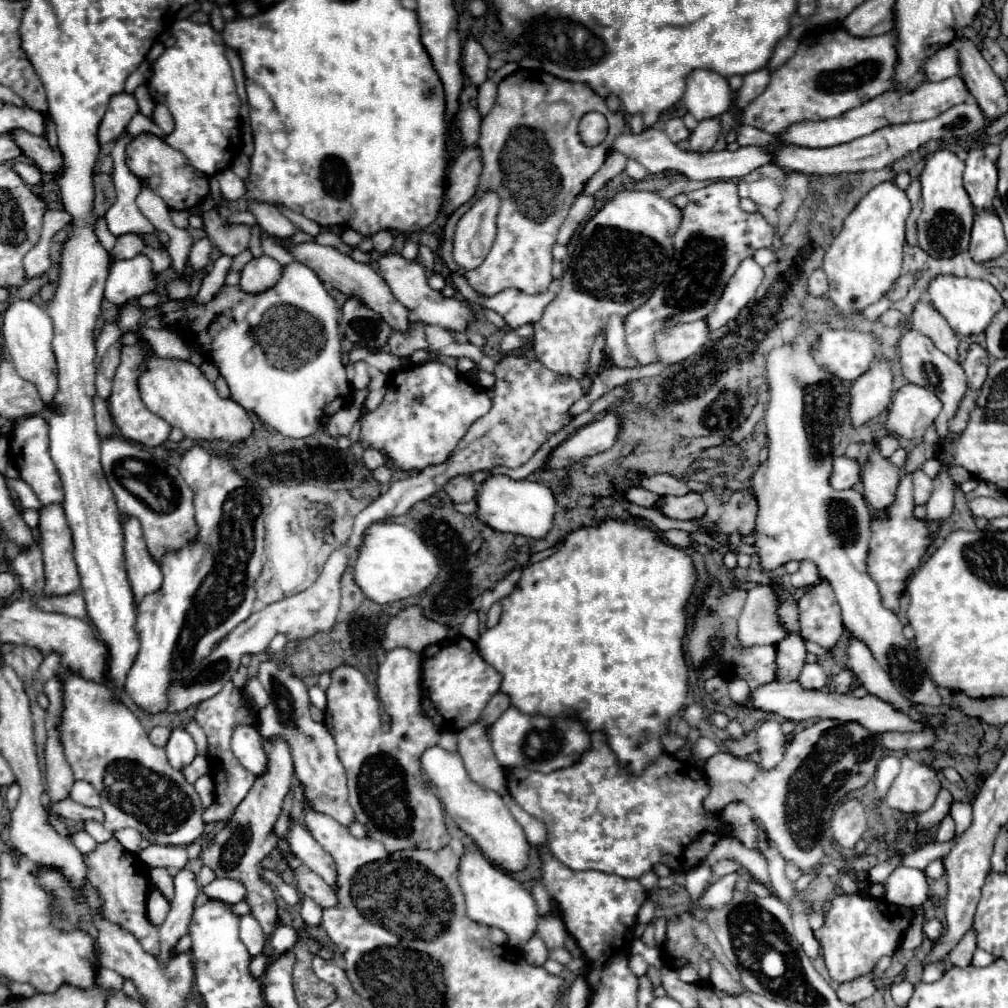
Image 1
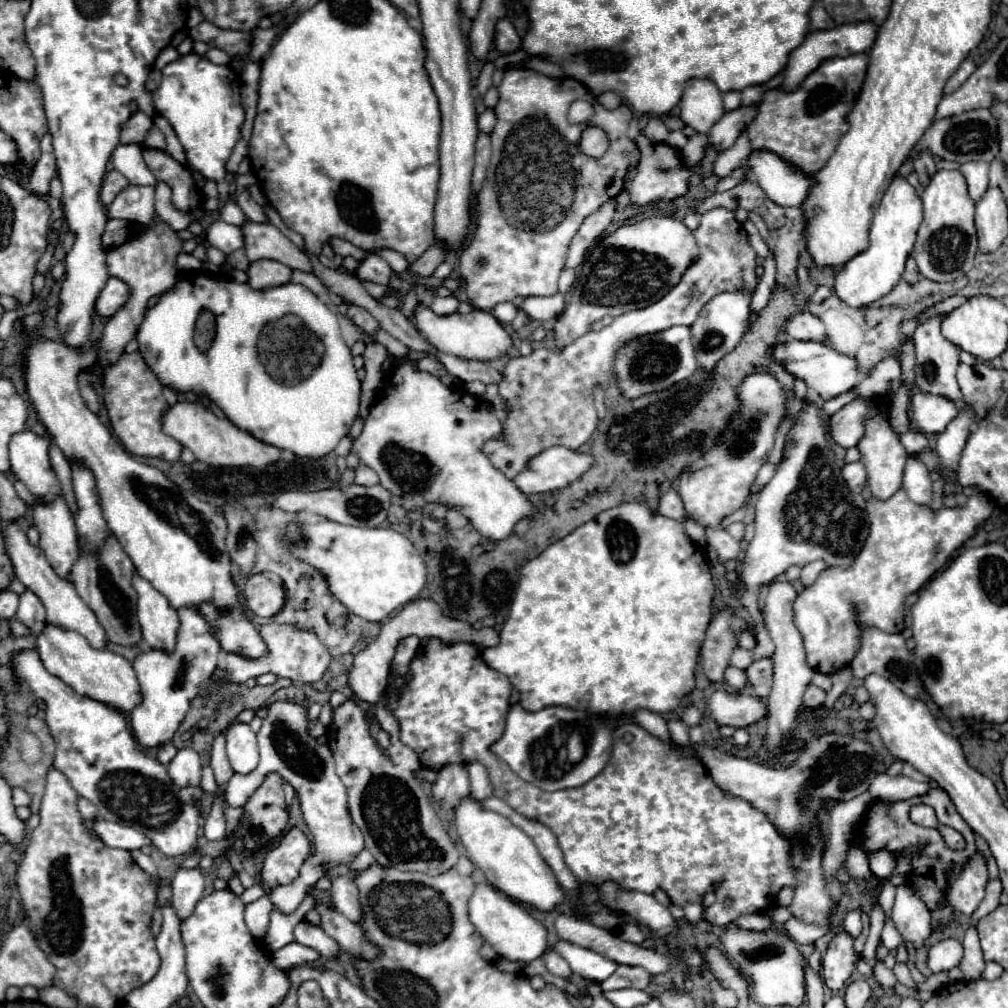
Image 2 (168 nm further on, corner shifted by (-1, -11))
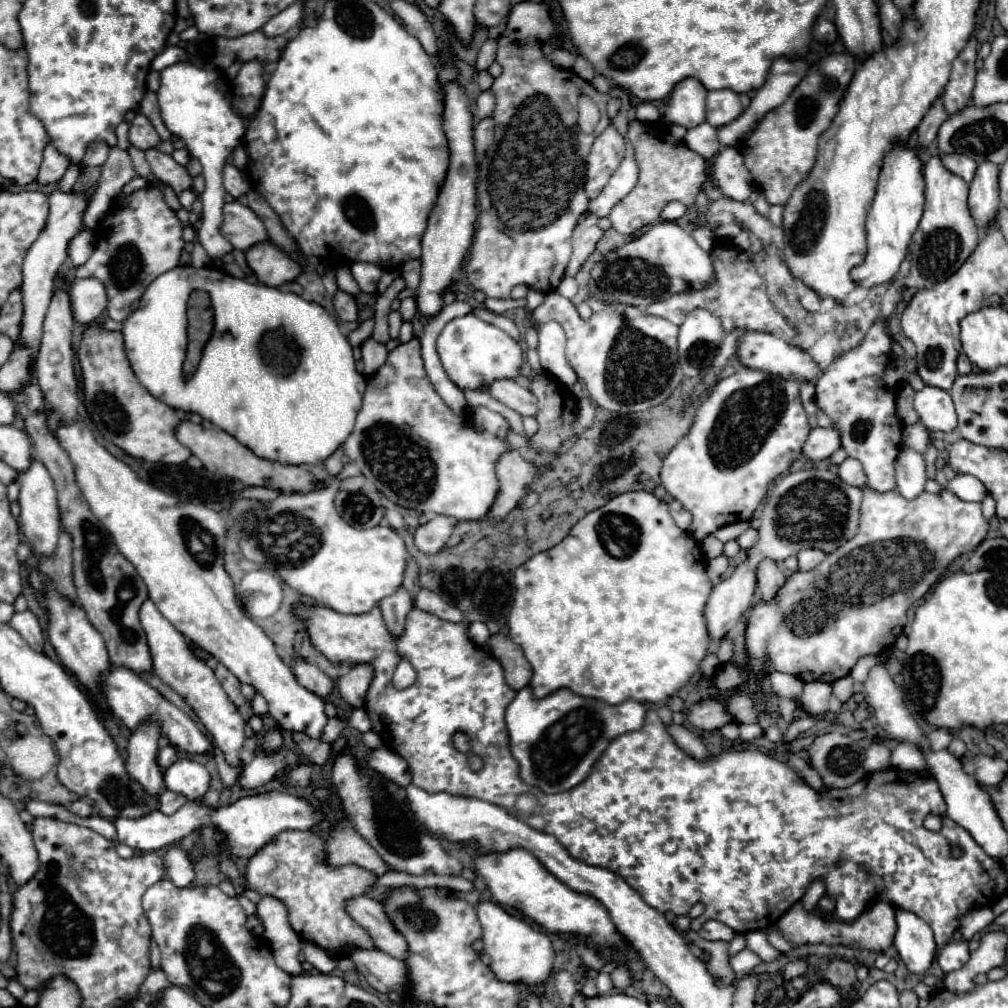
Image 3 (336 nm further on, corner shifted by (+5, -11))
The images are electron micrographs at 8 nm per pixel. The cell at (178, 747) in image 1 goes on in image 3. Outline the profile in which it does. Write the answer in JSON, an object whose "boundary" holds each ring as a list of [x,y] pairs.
{"boundary":[[[178,759],[164,771],[164,783],[170,791],[184,795],[188,801],[198,801],[210,787],[210,773],[194,759]]]}

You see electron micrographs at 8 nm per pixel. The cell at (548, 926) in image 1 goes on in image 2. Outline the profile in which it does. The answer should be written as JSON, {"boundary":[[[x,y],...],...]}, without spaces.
{"boundary":[[[552,947],[546,949],[546,953],[542,955],[542,961],[546,963],[546,969],[548,969],[552,975],[560,975],[560,977],[566,977],[566,979],[572,977],[570,965],[568,965]]]}

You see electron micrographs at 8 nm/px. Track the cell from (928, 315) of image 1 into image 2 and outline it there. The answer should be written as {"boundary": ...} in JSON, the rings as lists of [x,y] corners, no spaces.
{"boundary":[[[974,363],[974,367],[958,365],[958,385],[962,389],[962,401],[974,407],[978,413],[982,407],[988,411],[996,397],[1000,395],[1000,385],[1004,379],[1004,369],[988,367],[984,363]]]}

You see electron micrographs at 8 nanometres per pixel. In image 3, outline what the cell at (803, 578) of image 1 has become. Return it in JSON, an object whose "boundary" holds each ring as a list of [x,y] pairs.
{"boundary":[[[802,549],[802,551],[798,553],[800,569],[810,571],[810,569],[818,567],[818,565],[824,561],[824,557],[826,557],[826,553],[824,553],[824,551],[820,551],[820,549]]]}

